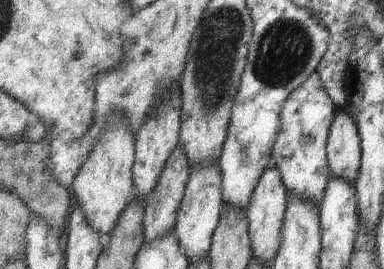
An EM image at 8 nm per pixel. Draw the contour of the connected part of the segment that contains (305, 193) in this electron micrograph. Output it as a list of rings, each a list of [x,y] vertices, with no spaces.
[[[314,71],[305,83],[294,89],[278,115],[280,128],[271,151],[272,163],[278,169],[286,195],[301,198],[316,210],[320,208],[331,178],[326,145],[336,111],[337,107],[323,89],[318,73]]]

